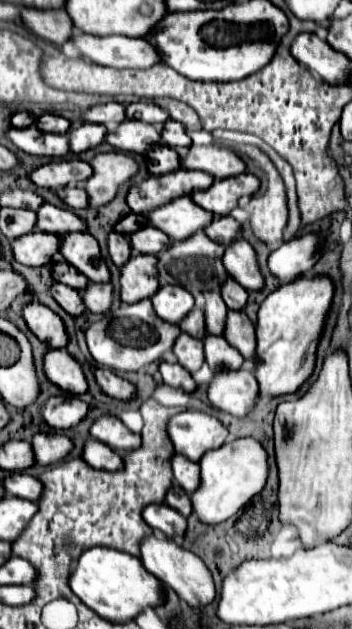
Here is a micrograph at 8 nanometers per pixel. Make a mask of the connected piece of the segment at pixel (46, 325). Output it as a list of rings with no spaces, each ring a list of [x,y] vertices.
[[[29,303],[23,309],[23,319],[27,321],[33,335],[37,335],[51,349],[65,349],[69,343],[69,335],[59,315],[55,315],[49,307]]]

